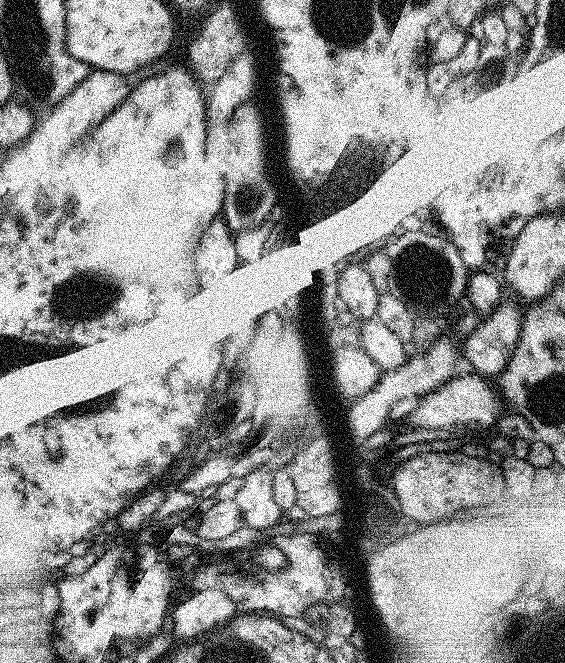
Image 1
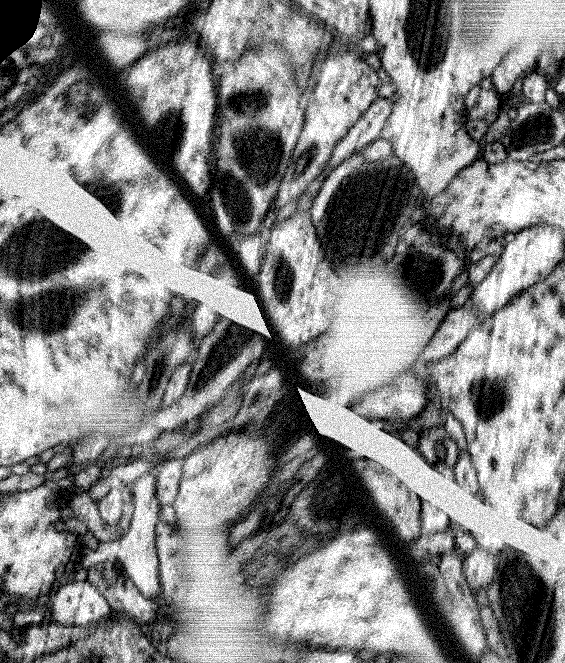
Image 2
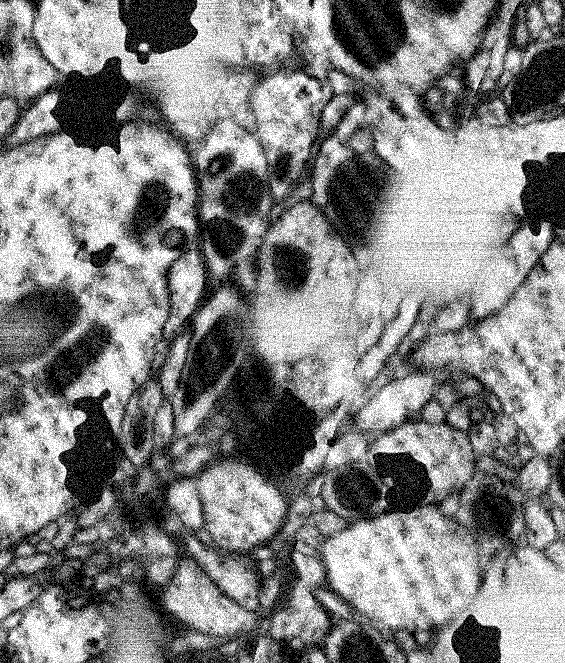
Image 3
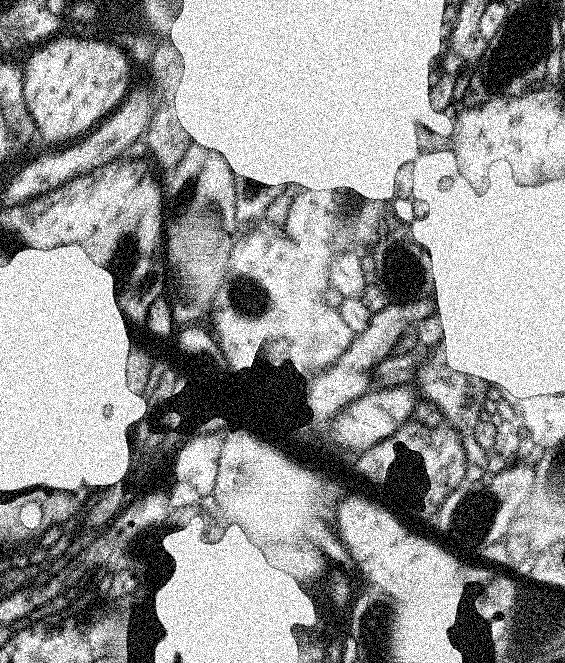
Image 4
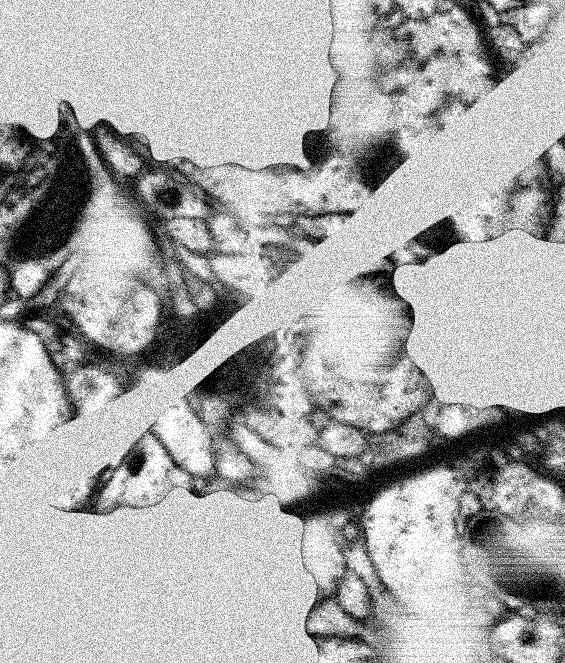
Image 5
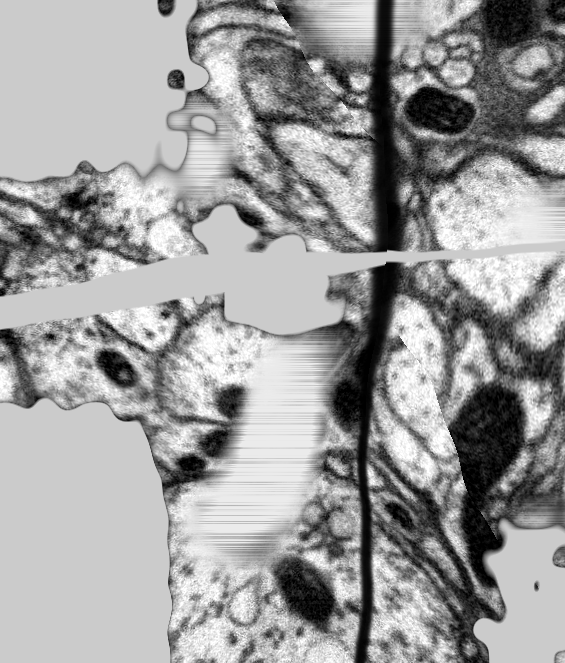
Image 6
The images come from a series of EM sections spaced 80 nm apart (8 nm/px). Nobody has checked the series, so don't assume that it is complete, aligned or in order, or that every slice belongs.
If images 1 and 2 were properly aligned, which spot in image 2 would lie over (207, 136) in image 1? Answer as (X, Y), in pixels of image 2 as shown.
(217, 102)

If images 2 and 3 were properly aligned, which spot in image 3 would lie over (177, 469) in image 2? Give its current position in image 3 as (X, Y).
(194, 491)

